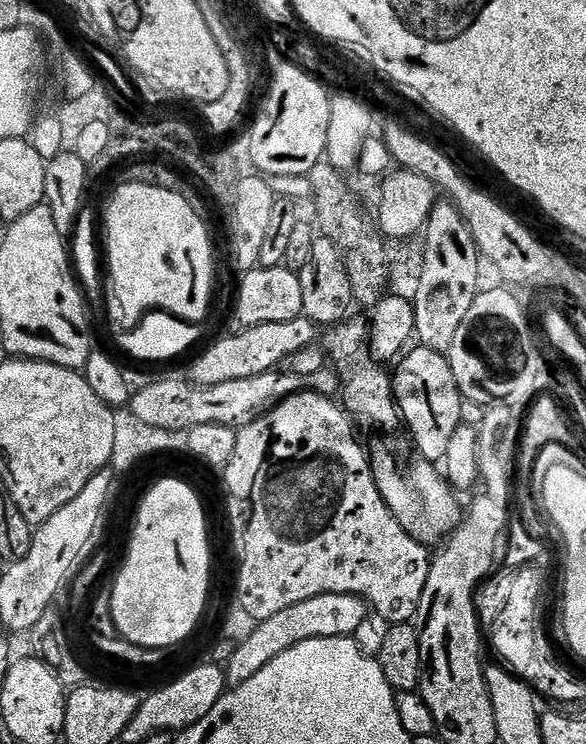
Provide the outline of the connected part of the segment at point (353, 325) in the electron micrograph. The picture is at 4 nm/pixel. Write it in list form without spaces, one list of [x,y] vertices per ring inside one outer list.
[[[349,318],[335,326],[329,327],[327,329],[328,344],[326,343],[326,352],[338,373],[338,384],[342,389],[342,396],[344,392],[342,404],[349,417],[355,418],[357,421],[360,419],[368,428],[381,428],[384,432],[392,432],[396,427],[399,426],[400,428],[402,424],[399,406],[396,404],[396,399],[393,396],[393,377],[390,375],[389,370],[387,372],[384,369],[387,367],[383,363],[373,360],[371,355],[369,355],[369,331],[370,324],[367,319],[355,320],[355,318]]]

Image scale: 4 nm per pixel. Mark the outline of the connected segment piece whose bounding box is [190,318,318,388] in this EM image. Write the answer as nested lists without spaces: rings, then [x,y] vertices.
[[[299,318],[286,322],[270,322],[269,324],[256,325],[244,332],[224,334],[221,340],[216,340],[196,361],[192,364],[191,383],[199,384],[201,388],[206,386],[218,386],[218,382],[234,382],[238,378],[254,378],[254,374],[266,374],[279,369],[284,359],[294,350],[302,350],[306,346],[317,343],[317,325],[307,318]]]

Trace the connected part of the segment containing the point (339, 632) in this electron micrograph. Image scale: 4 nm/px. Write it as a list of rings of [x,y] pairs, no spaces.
[[[322,594],[315,598],[298,602],[273,617],[257,623],[254,632],[246,640],[237,643],[234,654],[225,663],[226,682],[229,687],[236,687],[242,682],[257,676],[266,662],[310,638],[353,637],[370,616],[369,605],[360,596],[348,594]]]

